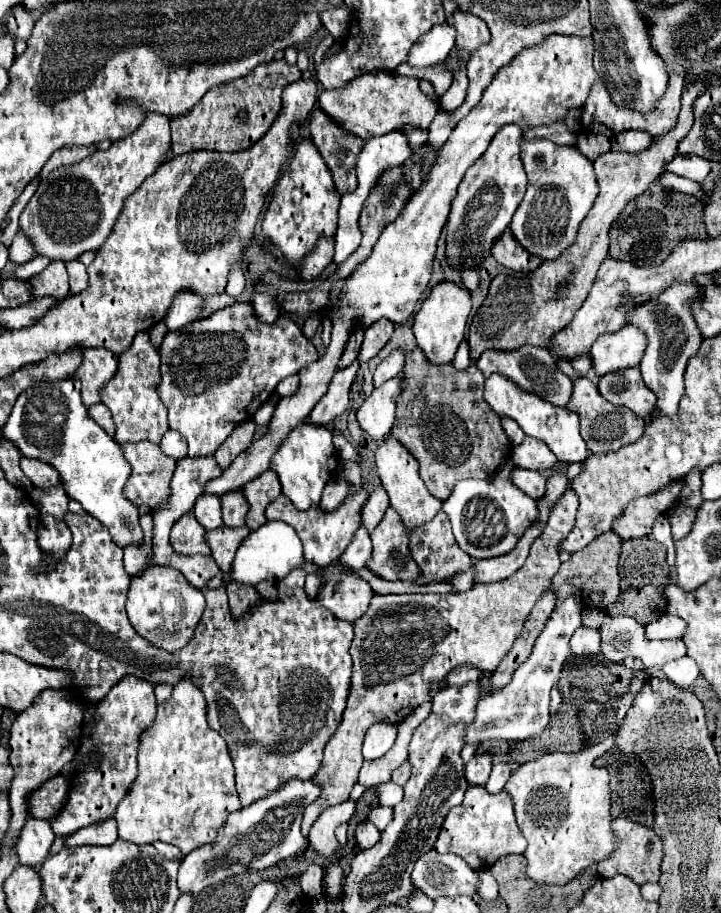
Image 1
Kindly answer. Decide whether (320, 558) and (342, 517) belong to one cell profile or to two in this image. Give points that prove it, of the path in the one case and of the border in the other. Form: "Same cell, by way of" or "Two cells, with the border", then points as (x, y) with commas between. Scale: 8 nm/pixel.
Same cell, by way of (321, 557), (337, 522)

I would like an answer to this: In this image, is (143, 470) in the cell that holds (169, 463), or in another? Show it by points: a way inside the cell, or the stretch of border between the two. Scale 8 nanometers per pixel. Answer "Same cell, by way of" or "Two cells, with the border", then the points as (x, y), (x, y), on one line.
Same cell, by way of (164, 464)

